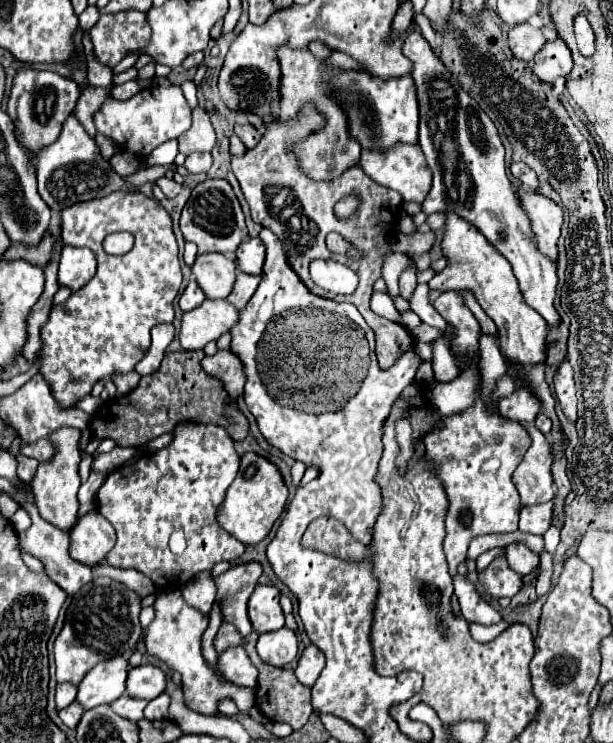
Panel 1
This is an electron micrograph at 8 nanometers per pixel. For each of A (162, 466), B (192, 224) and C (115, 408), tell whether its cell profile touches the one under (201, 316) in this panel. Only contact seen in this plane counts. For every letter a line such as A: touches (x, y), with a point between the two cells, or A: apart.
A: apart
B: apart
C: touches (192, 350)

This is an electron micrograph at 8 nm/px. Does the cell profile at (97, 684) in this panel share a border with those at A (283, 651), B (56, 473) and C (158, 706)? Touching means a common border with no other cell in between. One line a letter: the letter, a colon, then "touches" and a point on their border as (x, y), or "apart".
A: apart
B: apart
C: apart

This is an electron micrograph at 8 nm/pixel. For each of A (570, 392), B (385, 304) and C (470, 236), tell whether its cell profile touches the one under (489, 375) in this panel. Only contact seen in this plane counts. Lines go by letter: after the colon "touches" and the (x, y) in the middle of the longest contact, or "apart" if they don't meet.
A: apart
B: apart
C: touches (500, 351)

